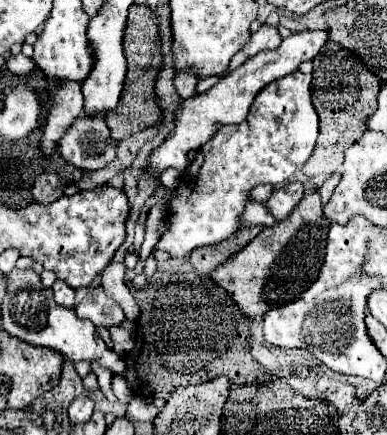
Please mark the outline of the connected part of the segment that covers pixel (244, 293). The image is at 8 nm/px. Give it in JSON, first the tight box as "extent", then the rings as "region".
{"extent":[212,188,330,316],"region":[[[314,188],[298,202],[288,218],[264,228],[246,248],[232,254],[222,266],[218,266],[212,278],[236,300],[246,316],[262,316],[272,308],[292,302],[312,286],[324,264],[328,230],[330,220],[326,220],[318,188]]]}

